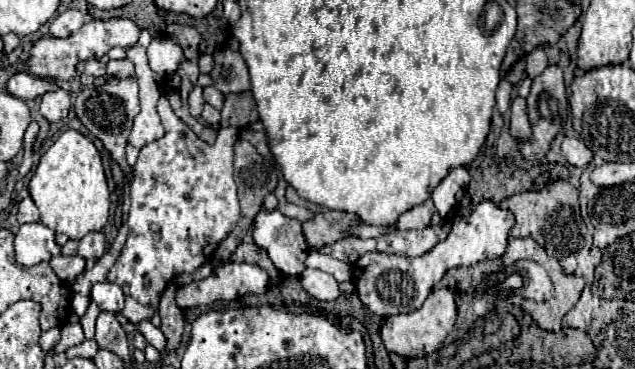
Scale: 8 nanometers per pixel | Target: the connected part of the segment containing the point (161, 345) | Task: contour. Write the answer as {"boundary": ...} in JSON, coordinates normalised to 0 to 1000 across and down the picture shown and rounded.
{"boundary":[[[222,870],[216,881],[209,881],[202,873],[194,881],[194,894],[198,902],[206,902],[211,894],[219,894],[225,908],[228,908],[228,919],[231,919],[231,930],[238,930],[247,951],[260,951],[260,913],[257,913],[257,902],[254,902],[254,892],[247,892],[247,886],[241,886],[238,881],[238,870]]]}

